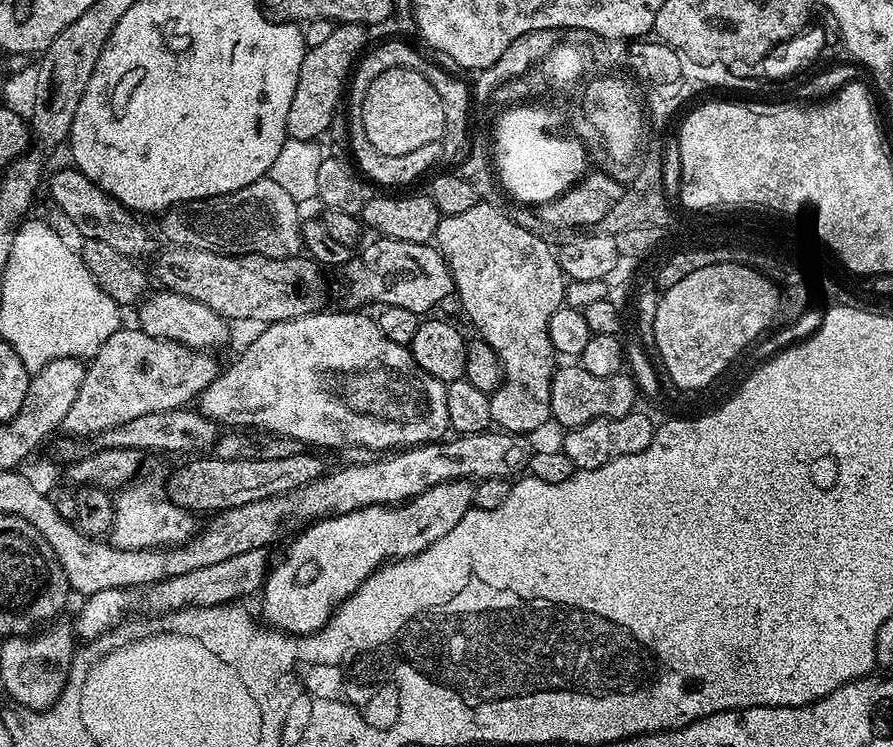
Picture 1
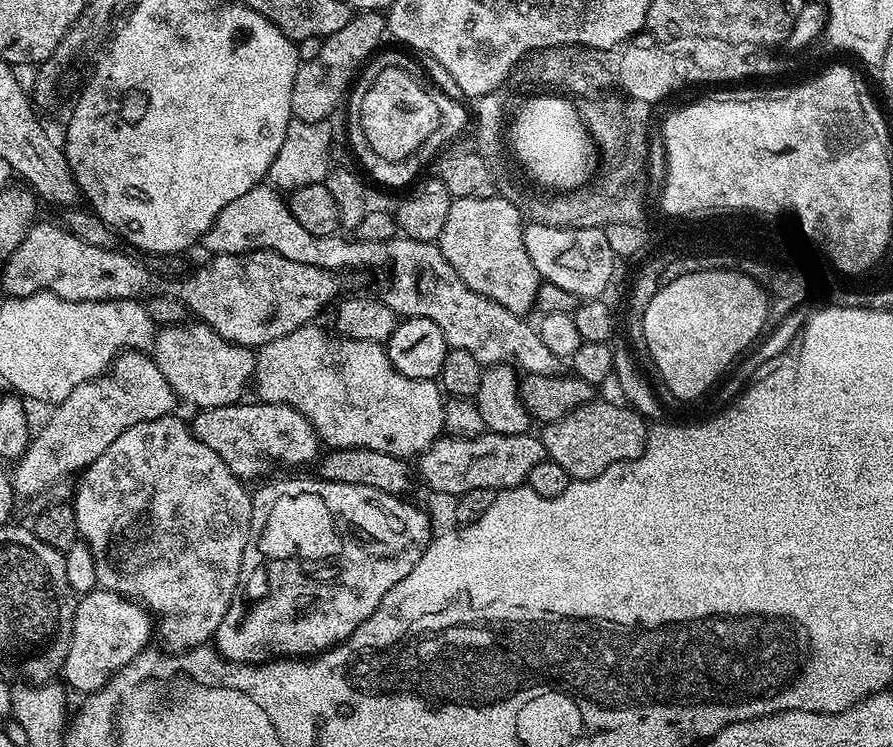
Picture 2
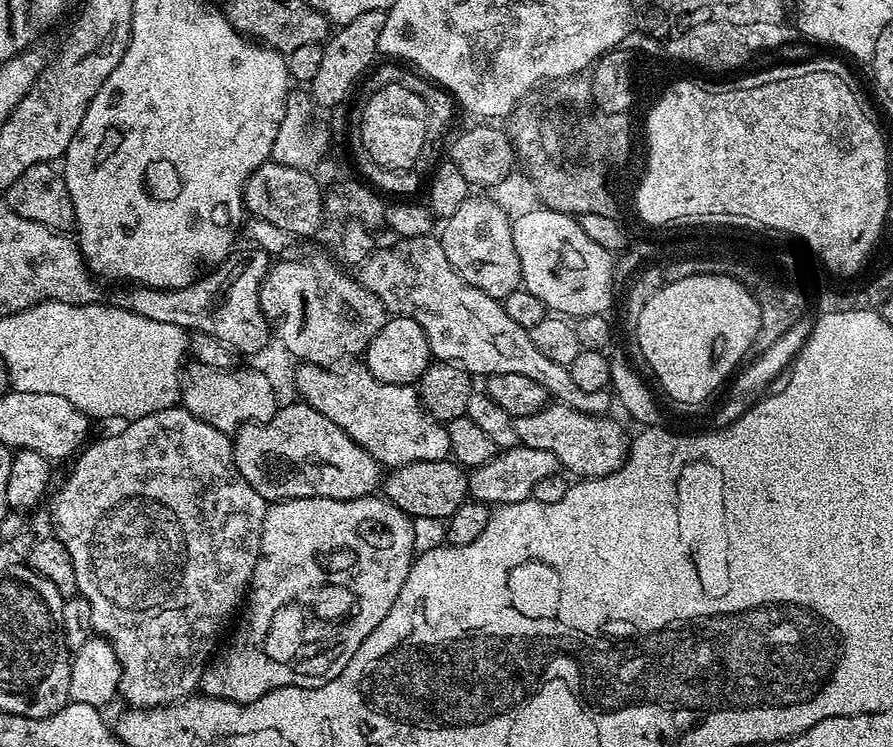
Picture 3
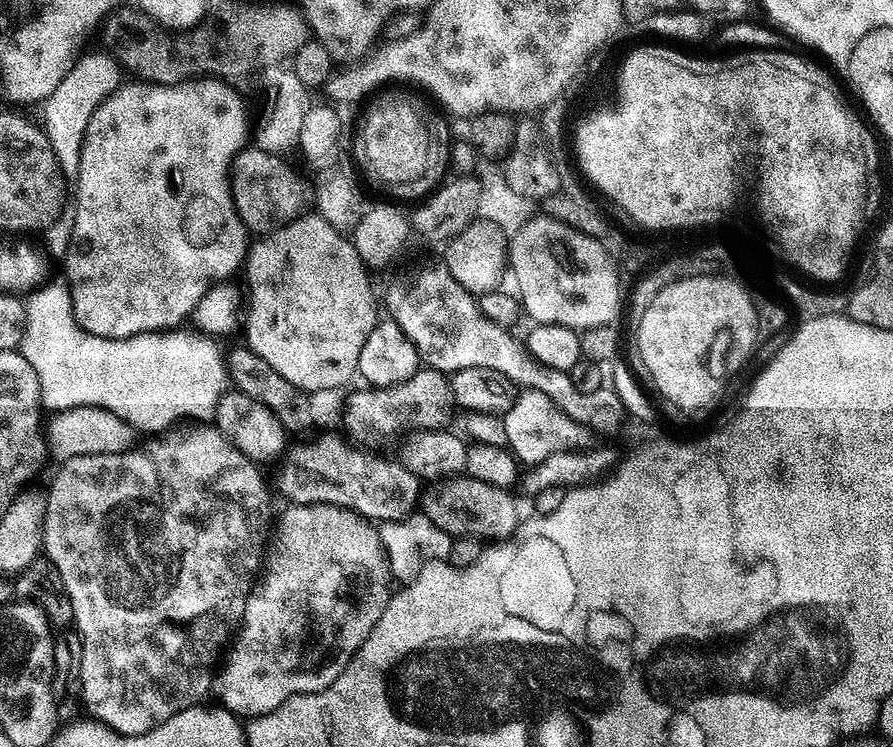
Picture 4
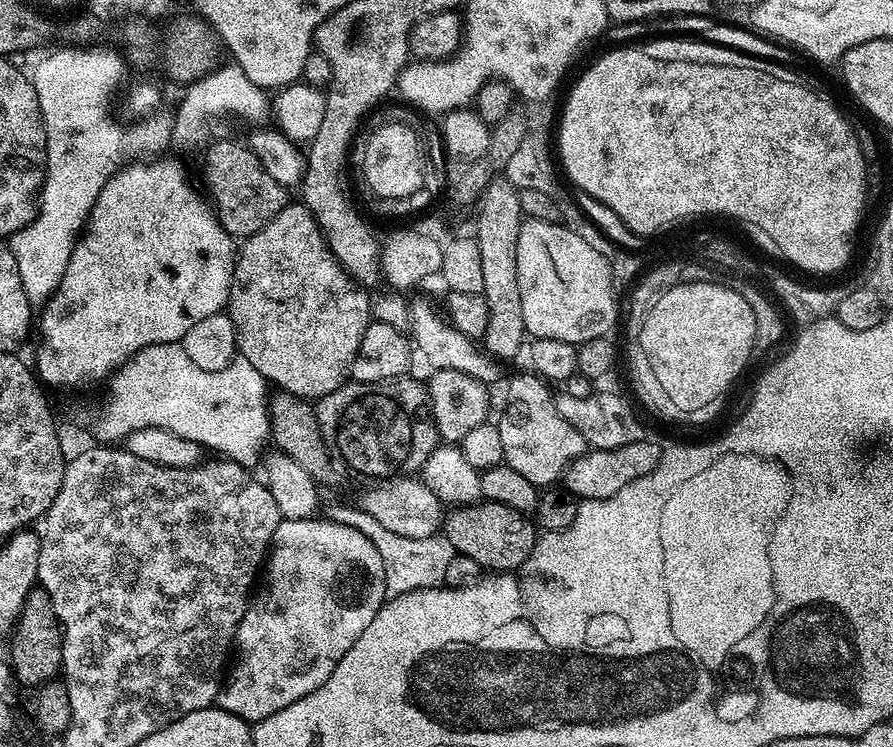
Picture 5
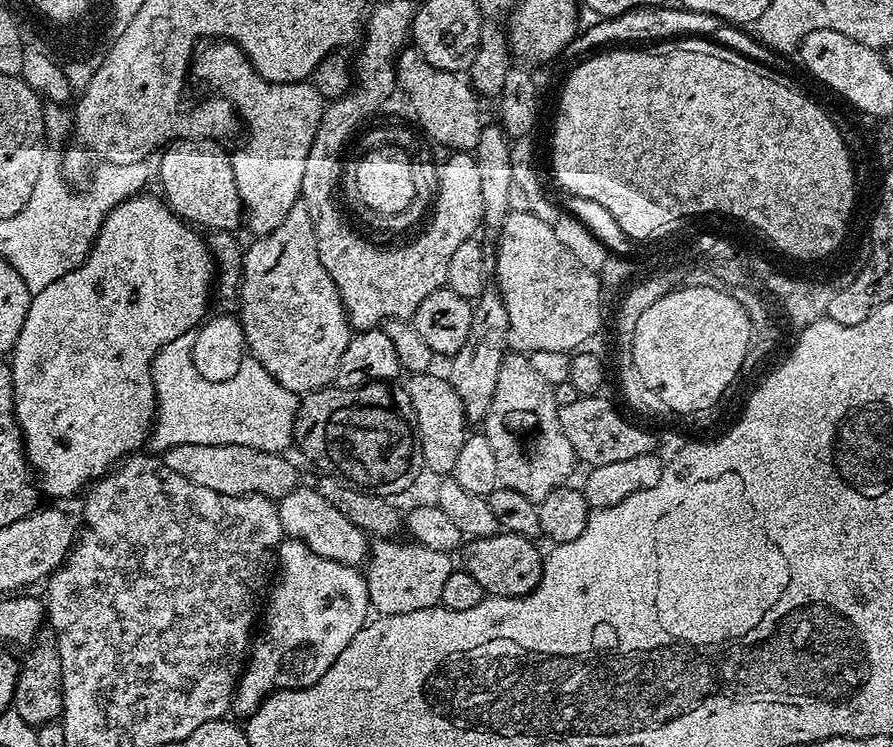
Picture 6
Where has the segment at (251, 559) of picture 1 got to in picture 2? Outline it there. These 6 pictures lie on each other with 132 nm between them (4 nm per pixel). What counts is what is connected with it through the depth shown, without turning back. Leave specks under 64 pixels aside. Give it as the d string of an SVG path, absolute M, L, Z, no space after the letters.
M97 588L83 595L77 601L71 626L70 650L62 673L63 679L67 680L65 683L83 694L103 688L112 674L147 649L147 643L154 636L154 622L150 619L151 615L143 605L116 592Z

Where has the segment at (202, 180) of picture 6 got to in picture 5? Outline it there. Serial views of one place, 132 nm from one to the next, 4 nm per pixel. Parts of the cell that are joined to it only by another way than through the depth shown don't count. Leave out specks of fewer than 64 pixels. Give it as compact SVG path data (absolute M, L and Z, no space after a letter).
M220 140L209 146L208 153L204 156L204 184L206 192L208 187L207 195L216 217L233 238L253 236L258 230L262 230L262 226L266 226L266 222L270 222L270 218L274 218L274 214L281 212L290 203L289 189L276 182L266 172L262 162L247 143L239 144L236 140Z

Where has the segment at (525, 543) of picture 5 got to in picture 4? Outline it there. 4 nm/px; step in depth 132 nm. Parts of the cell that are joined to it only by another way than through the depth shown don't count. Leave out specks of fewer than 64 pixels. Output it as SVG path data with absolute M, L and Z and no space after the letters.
M461 474L431 481L421 491L418 504L426 518L453 538L478 536L485 542L499 542L511 536L522 523L520 508L512 494L507 488L490 486L486 482L478 482L478 478Z

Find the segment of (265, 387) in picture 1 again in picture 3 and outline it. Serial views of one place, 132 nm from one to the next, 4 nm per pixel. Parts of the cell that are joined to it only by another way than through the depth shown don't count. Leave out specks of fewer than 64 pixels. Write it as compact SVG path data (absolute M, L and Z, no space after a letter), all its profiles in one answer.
M317 364L299 365L296 372L296 388L300 391L299 399L309 404L318 414L326 414L334 426L342 426L358 446L362 446L382 466L389 469L401 468L403 464L410 462L434 462L435 460L447 460L450 456L450 438L448 429L439 420L433 420L424 411L424 405L420 402L419 391L410 384L387 384L378 382L374 374L363 366L357 368L344 368L336 372L335 367L323 368Z

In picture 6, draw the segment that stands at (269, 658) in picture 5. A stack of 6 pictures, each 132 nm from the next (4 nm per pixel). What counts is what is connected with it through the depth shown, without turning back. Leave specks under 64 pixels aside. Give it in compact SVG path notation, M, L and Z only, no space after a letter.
M281 539L278 575L266 596L268 609L265 612L263 609L262 612L264 633L261 636L259 633L251 645L246 667L240 674L240 681L232 696L233 713L237 712L241 718L247 718L254 714L254 710L258 710L258 706L271 692L282 688L309 688L320 680L322 674L334 664L338 654L342 654L342 650L350 646L350 638L354 638L354 634L358 634L358 630L369 619L368 581L365 573L360 571L359 567L314 554L314 550L310 550L310 546L306 546L301 540Z

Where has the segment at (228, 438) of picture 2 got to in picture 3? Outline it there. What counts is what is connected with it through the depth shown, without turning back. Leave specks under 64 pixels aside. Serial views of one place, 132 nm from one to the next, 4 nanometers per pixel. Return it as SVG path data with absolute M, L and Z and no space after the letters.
M295 402L277 407L276 413L272 418L261 424L244 424L237 428L232 440L232 453L234 462L254 486L258 494L262 494L265 502L275 502L277 500L293 500L294 498L334 498L335 500L353 500L363 496L371 496L381 487L382 484L382 465L374 459L368 451L342 426L334 426L326 414L318 414L318 410L311 408L309 404Z

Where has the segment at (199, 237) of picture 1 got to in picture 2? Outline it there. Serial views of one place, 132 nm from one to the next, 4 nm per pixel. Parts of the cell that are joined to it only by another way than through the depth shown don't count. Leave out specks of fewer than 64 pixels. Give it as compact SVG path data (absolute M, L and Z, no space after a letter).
M257 186L246 190L242 198L234 198L234 202L230 202L230 206L226 206L222 214L214 218L202 244L212 254L242 254L265 248L282 254L282 258L290 258L306 266L325 268L337 274L356 272L359 268L384 268L388 264L392 281L382 293L382 299L386 306L390 306L390 310L396 312L397 317L430 318L430 322L442 330L449 348L474 354L482 366L511 364L524 374L561 375L562 361L558 354L542 343L539 331L533 325L531 328L527 319L515 316L504 306L498 306L493 300L470 290L470 286L458 278L458 270L446 262L439 243L418 242L403 234L397 234L393 240L386 242L347 238L344 234L310 234L310 230L305 230L298 223L298 218L290 214L287 199L275 187Z

